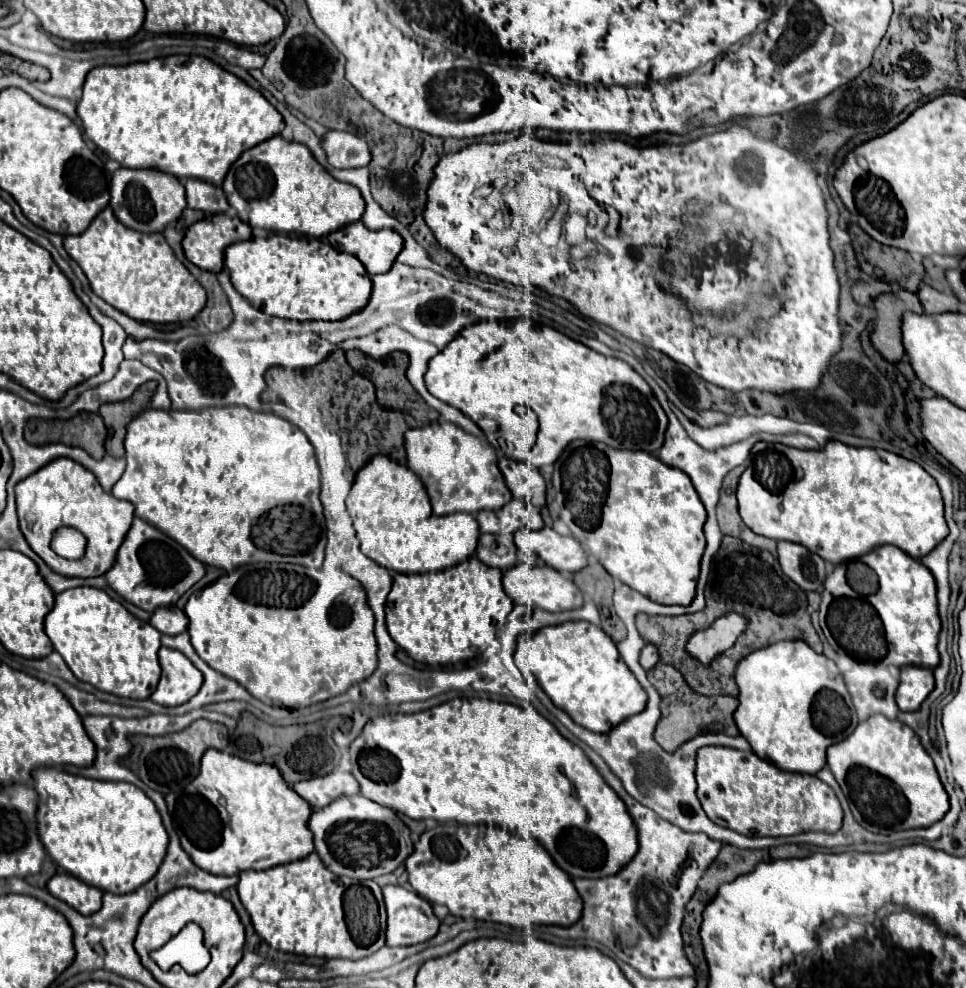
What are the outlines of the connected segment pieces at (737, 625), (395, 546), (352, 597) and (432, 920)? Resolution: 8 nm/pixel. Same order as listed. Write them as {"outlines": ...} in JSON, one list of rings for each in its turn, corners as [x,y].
{"outlines":[[[[729,612],[717,618],[709,628],[695,632],[687,642],[687,650],[703,664],[709,664],[723,650],[729,650],[739,638],[739,634],[745,632],[745,628],[747,628],[747,618],[741,614]]],[[[373,456],[357,472],[347,496],[347,510],[353,518],[361,552],[399,574],[421,574],[455,566],[473,556],[479,538],[479,524],[473,514],[431,514],[429,496],[419,476],[389,456]]],[[[301,568],[299,576],[307,576],[307,586],[303,588],[303,594],[307,596],[303,596],[303,604],[297,608],[271,608],[267,604],[245,608],[185,608],[189,618],[187,632],[201,660],[213,670],[237,680],[263,704],[289,710],[343,694],[351,684],[369,678],[377,668],[377,642],[373,634],[375,618],[363,586],[339,568]]],[[[383,886],[383,898],[387,908],[387,930],[385,930],[385,944],[387,946],[411,946],[419,942],[427,942],[439,930],[439,918],[433,914],[433,908],[427,900],[423,900],[413,890],[401,886]]]]}

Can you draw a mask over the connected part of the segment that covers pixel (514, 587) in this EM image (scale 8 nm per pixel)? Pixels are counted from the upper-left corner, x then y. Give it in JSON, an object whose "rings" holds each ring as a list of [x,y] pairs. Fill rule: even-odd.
{"rings":[[[517,562],[515,568],[509,568],[503,572],[503,586],[505,586],[507,596],[513,602],[525,604],[525,606],[537,606],[537,608],[543,608],[549,612],[573,610],[583,604],[583,594],[579,592],[579,588],[571,580],[571,576],[565,576],[551,566],[531,566],[531,564]]]}

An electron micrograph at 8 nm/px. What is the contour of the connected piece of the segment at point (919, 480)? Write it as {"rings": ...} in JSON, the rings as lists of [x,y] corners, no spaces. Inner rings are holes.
{"rings":[[[829,440],[821,450],[799,450],[785,444],[757,442],[739,478],[737,500],[741,520],[755,534],[799,542],[833,564],[857,560],[881,544],[893,544],[911,558],[921,558],[949,534],[939,486],[917,462],[881,448],[855,448],[837,440]]]}

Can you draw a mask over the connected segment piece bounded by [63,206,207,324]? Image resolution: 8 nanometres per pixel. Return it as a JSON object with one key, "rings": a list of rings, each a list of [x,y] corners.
{"rings":[[[109,206],[93,218],[93,224],[83,234],[65,236],[63,246],[85,272],[93,292],[135,320],[153,324],[185,322],[205,306],[205,288],[175,258],[163,234],[143,236],[131,232],[131,228],[115,220]]]}

